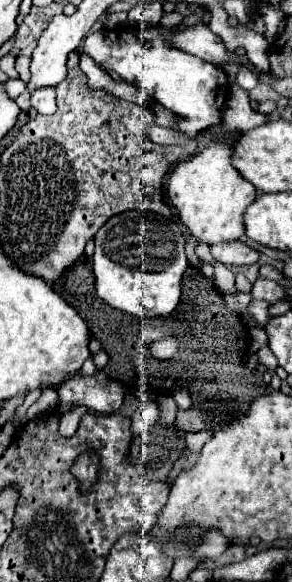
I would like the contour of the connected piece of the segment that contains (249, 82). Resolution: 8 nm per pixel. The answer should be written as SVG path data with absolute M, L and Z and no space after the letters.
M239 70L237 72L237 78L235 78L235 84L241 86L241 88L245 88L245 90L253 90L257 86L257 80L255 80L255 76L251 72Z

